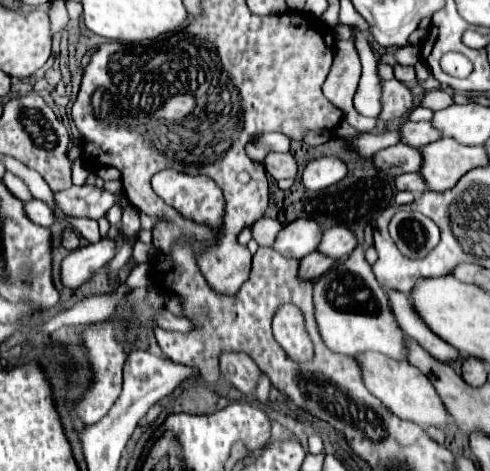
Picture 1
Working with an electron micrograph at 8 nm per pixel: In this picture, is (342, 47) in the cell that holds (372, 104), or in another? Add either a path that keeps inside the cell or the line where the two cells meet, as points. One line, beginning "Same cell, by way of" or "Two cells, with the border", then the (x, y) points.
Two cells, with the border (353, 38), (362, 66), (361, 80), (359, 80), (359, 87), (353, 102), (360, 115), (377, 118)

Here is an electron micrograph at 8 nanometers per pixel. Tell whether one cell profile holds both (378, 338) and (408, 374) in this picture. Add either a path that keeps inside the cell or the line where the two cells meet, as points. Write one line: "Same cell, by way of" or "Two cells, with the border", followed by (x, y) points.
Two cells, with the border (353, 357), (367, 352), (376, 352), (385, 355), (390, 359), (395, 359), (396, 361), (403, 361), (406, 358)

